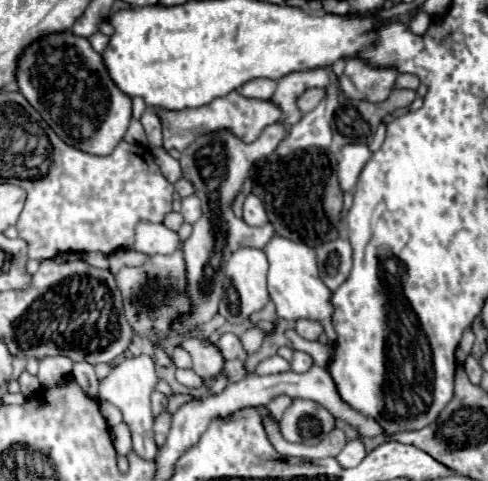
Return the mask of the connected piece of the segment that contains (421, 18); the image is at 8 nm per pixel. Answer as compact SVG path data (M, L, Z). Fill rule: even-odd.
M419 10L417 16L413 18L413 22L409 24L409 28L411 28L411 32L413 32L415 36L423 36L423 34L429 30L429 26L431 26L431 18L429 18L423 10Z

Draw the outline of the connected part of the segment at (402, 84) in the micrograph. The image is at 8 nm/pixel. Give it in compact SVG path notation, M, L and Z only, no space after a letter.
M399 74L397 82L395 82L397 88L411 88L411 90L417 90L419 84L421 82L419 82L419 78L415 74Z

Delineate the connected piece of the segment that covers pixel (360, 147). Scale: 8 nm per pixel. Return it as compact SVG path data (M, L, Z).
M347 144L341 148L341 160L337 168L339 186L343 192L351 192L357 184L357 176L371 158L371 150L367 144Z

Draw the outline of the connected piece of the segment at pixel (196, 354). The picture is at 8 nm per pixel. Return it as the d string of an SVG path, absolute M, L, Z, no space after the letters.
M185 340L181 342L181 346L193 354L193 364L201 364L201 368L205 368L207 372L221 372L223 358L217 348L205 348L201 340Z

